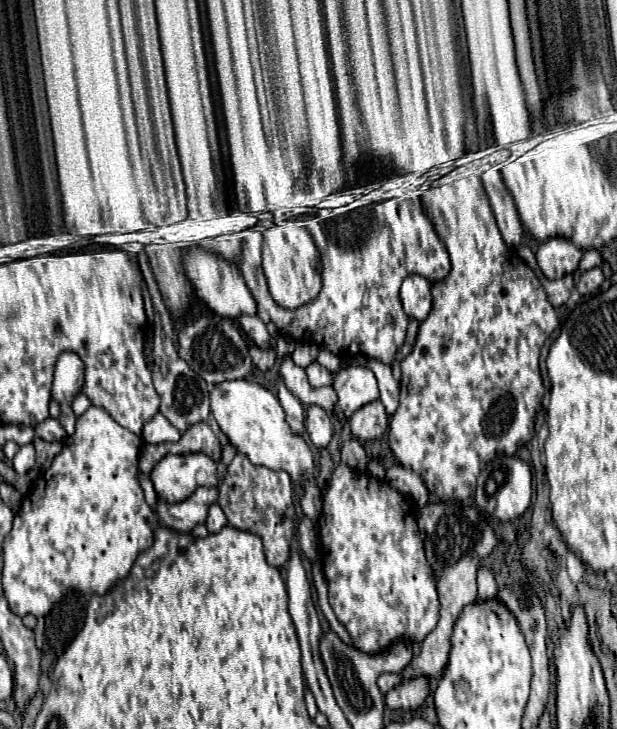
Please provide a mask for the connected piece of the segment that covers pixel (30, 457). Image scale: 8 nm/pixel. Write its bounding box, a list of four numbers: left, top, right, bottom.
[12,443,36,473]

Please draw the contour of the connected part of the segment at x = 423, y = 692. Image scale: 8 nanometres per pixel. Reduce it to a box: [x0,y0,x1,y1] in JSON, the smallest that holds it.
[386,677,428,709]

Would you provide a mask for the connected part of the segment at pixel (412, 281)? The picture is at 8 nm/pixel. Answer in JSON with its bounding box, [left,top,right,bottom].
[400,275,432,321]

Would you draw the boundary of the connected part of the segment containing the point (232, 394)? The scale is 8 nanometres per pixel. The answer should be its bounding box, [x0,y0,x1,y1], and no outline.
[210,379,320,521]

